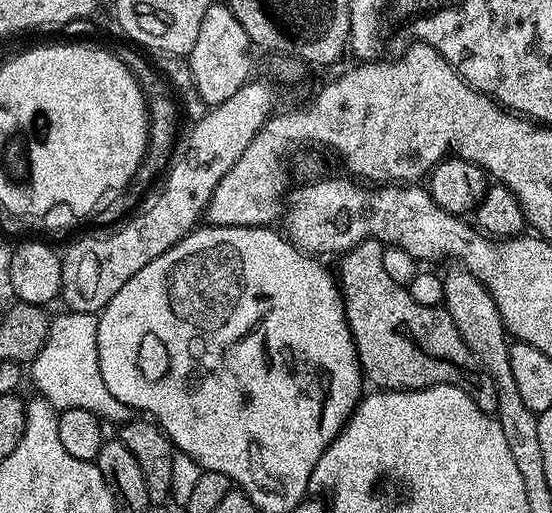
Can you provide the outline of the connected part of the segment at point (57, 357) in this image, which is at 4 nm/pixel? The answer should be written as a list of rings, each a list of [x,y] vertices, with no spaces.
[[[71,310],[65,311],[63,314],[65,316],[60,316],[57,320],[55,317],[49,323],[46,346],[42,346],[42,350],[38,350],[38,354],[32,359],[30,365],[30,380],[32,376],[37,390],[40,391],[37,393],[57,410],[65,408],[90,410],[95,416],[100,417],[101,421],[113,420],[113,425],[116,426],[131,421],[134,416],[133,409],[129,408],[127,404],[118,402],[118,398],[114,398],[114,394],[110,394],[110,390],[106,390],[106,382],[102,382],[102,370],[98,370],[97,317],[91,312],[73,312]]]

